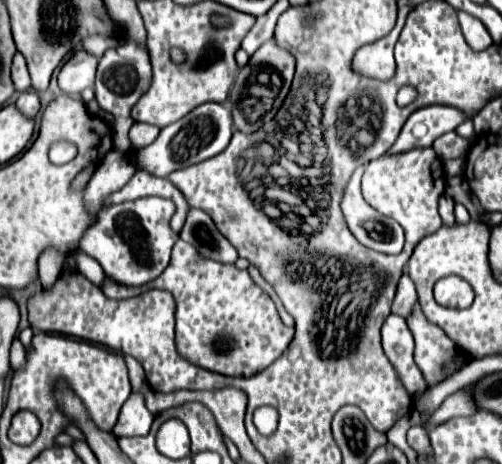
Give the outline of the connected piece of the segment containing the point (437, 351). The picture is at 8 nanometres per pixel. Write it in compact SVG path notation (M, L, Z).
M419 304L407 318L407 326L415 338L415 364L421 368L429 386L435 386L443 380L441 366L447 360L455 356L463 356L465 360L469 360L469 356L459 346L455 346L455 342L439 326L431 324L423 316Z

